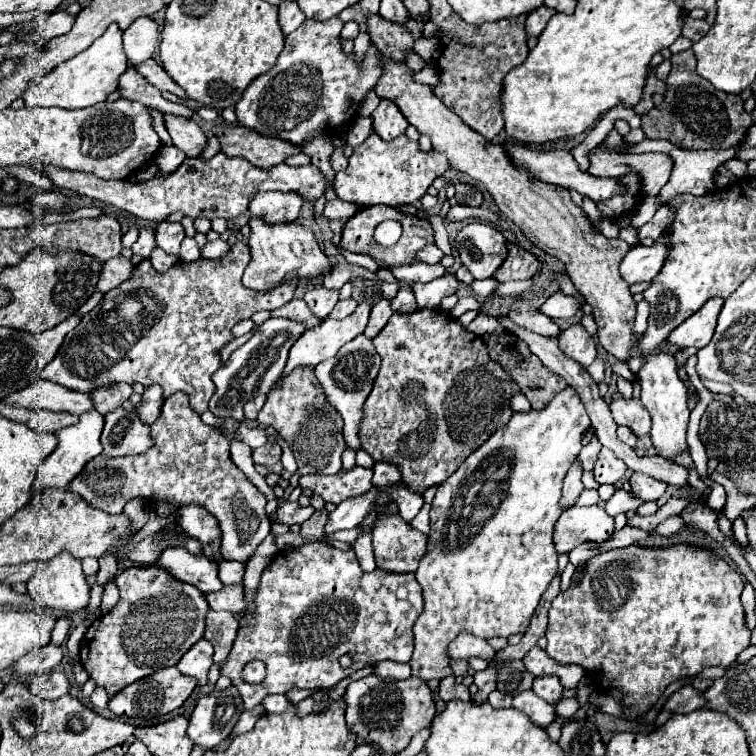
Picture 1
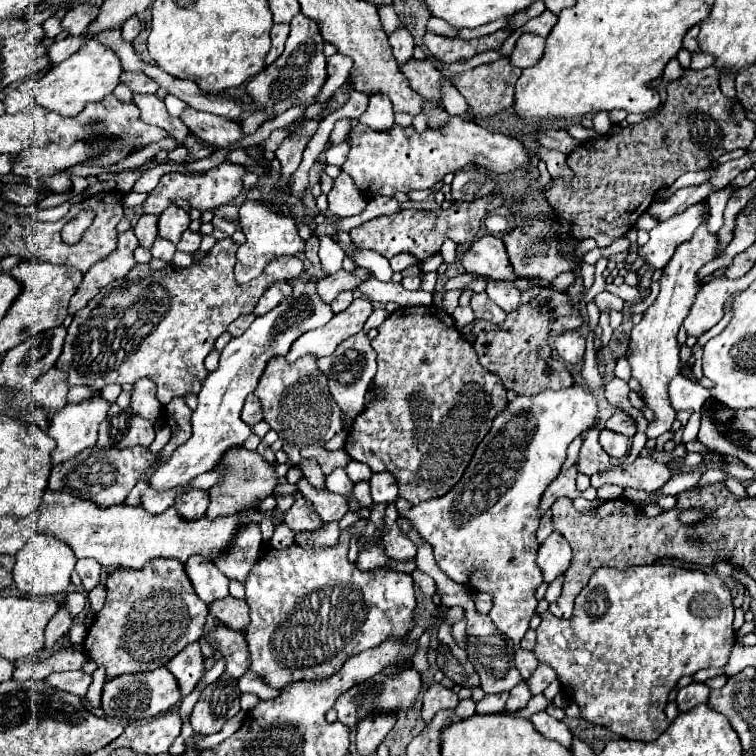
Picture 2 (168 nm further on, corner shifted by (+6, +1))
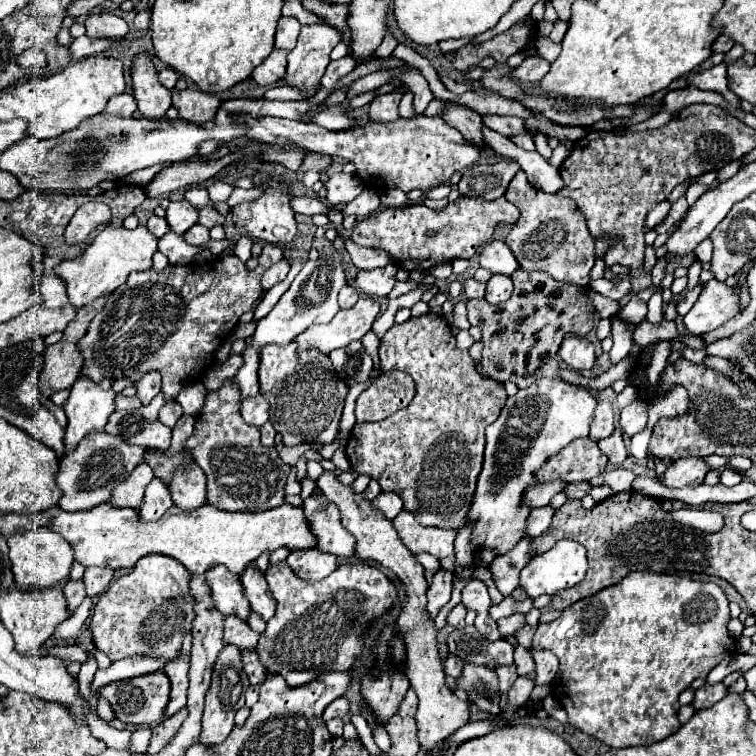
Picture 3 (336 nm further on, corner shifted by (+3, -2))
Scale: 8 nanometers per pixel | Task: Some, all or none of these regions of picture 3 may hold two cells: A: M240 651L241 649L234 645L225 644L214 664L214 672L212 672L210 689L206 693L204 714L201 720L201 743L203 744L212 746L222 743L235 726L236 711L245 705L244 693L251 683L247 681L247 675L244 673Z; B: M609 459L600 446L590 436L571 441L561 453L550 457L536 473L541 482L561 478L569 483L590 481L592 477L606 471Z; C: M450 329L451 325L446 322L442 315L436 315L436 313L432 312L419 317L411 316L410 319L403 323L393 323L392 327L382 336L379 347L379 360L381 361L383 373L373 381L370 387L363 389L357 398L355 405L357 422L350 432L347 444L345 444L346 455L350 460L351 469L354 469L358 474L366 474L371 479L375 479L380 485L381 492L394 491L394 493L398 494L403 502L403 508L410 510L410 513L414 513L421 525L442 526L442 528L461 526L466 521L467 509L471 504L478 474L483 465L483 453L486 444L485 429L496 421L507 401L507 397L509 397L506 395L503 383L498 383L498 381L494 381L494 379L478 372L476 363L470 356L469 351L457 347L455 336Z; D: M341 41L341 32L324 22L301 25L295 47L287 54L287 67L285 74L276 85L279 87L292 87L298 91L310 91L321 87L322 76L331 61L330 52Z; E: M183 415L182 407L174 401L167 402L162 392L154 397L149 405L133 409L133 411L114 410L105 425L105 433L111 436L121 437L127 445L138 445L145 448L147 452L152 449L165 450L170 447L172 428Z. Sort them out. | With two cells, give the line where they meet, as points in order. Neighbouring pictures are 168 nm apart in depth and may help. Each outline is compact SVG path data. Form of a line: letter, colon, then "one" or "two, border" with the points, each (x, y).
A: one
B: one
C: two, border (383, 372), (405, 372), (413, 381), (414, 395), (406, 406), (380, 420), (356, 422)
D: one
E: two, border (167, 402), (159, 410), (159, 419), (171, 428)

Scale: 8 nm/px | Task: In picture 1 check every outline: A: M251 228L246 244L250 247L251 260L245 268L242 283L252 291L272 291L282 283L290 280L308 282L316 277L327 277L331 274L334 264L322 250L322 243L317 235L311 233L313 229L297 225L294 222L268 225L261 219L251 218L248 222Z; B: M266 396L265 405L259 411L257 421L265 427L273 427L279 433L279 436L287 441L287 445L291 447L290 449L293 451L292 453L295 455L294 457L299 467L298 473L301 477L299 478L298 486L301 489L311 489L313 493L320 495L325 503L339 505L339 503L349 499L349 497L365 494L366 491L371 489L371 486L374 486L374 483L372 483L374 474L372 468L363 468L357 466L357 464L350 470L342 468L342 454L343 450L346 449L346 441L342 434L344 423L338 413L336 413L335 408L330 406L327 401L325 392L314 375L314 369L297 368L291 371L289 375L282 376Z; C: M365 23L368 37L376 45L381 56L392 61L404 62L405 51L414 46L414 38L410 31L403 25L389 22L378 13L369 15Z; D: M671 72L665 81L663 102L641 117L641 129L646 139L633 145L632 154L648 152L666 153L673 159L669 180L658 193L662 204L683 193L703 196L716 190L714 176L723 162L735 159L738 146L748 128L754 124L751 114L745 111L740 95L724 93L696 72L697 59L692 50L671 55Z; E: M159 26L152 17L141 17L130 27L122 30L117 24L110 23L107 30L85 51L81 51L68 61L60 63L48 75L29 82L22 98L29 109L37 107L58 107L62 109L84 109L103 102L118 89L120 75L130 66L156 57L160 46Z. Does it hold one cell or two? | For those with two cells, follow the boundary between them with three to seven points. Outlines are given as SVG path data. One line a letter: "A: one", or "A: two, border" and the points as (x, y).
A: one
B: two, border (341, 467), (334, 473), (309, 473), (301, 476)
C: one
D: two, border (646, 138), (666, 138), (679, 147), (689, 149), (736, 147)
E: two, border (124, 30), (121, 37), (121, 46), (126, 61), (130, 65)

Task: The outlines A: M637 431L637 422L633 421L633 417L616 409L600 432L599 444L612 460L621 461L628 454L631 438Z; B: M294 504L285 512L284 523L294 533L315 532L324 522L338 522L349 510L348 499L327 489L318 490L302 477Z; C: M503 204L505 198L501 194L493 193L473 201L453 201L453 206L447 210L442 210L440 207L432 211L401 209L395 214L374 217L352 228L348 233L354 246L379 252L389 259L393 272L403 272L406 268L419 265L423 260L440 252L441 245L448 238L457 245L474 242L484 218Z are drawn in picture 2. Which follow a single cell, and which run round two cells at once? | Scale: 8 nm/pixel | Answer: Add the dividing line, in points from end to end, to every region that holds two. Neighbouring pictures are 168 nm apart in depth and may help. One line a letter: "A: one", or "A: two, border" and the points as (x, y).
A: two, border (605, 429), (622, 433), (630, 439)
B: two, border (299, 490), (310, 502), (312, 508), (323, 522)
C: two, border (389, 259), (397, 253), (406, 252), (410, 253), (419, 263)

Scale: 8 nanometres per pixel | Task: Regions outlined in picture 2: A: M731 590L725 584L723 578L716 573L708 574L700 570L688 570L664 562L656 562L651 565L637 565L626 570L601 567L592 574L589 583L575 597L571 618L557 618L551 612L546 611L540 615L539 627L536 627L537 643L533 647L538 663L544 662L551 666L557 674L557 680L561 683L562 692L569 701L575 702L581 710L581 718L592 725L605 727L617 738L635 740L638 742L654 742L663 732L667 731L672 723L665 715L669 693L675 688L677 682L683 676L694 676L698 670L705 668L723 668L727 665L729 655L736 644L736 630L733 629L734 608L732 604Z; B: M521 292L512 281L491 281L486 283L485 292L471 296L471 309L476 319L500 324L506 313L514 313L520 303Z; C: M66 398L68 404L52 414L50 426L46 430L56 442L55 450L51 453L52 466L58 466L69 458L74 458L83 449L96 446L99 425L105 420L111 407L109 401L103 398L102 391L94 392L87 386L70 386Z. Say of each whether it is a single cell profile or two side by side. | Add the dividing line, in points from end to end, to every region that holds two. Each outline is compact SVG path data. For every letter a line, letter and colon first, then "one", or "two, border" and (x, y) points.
A: one
B: two, border (485, 291), (486, 295), (506, 312)
C: two, border (95, 392), (77, 402), (68, 403)

